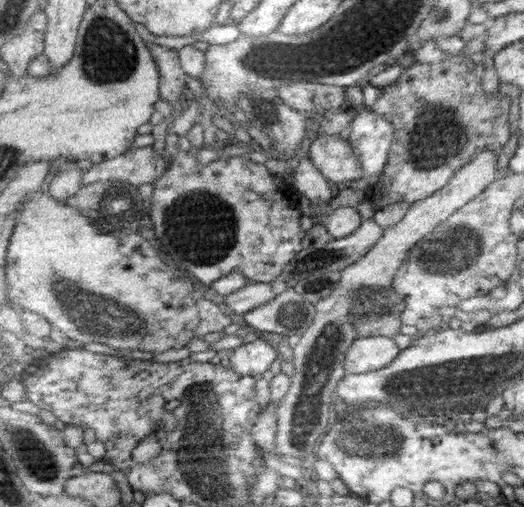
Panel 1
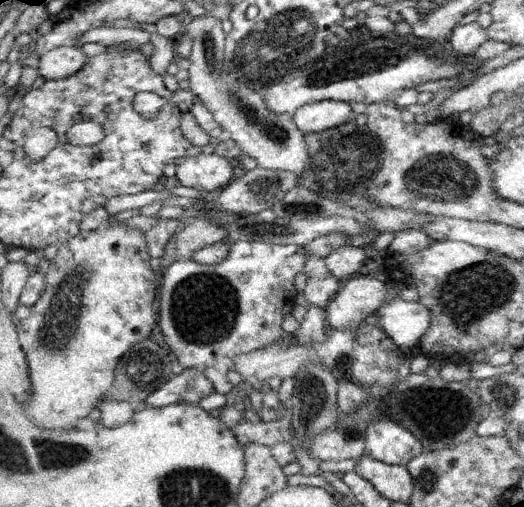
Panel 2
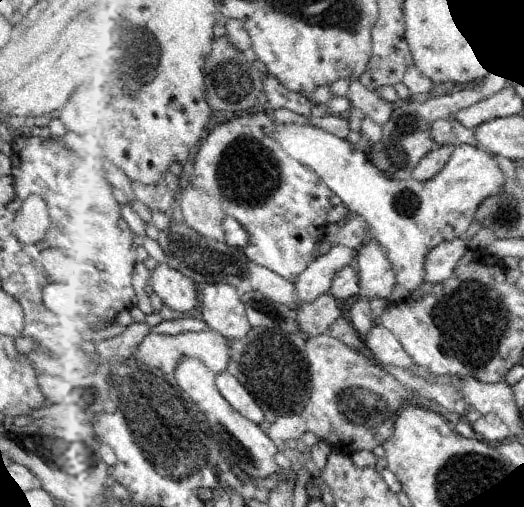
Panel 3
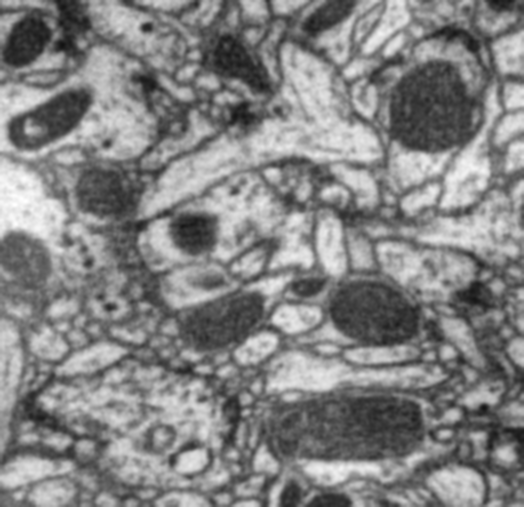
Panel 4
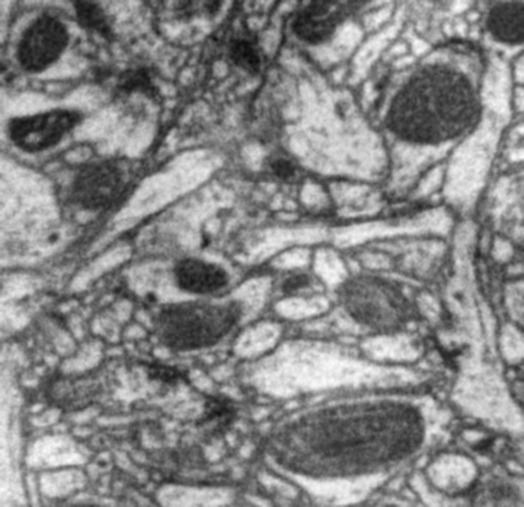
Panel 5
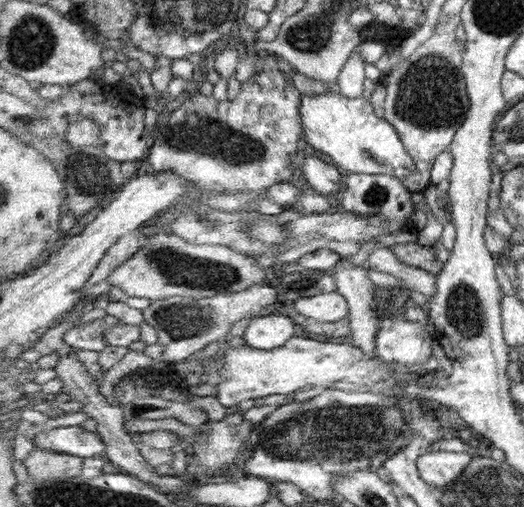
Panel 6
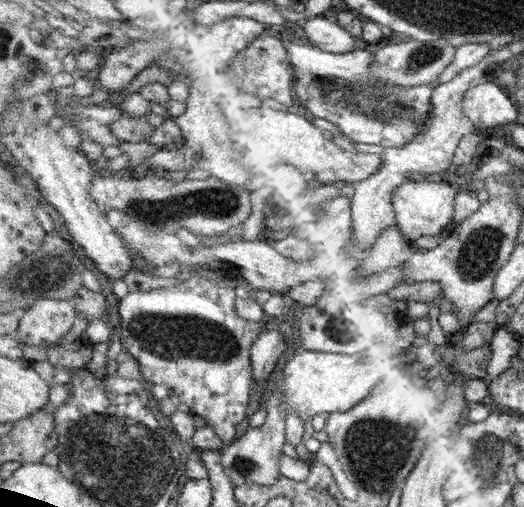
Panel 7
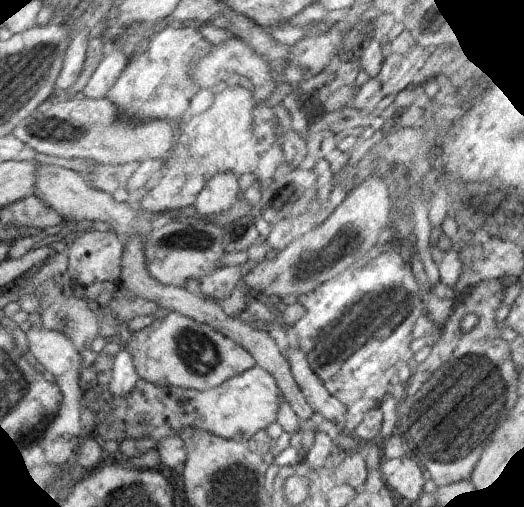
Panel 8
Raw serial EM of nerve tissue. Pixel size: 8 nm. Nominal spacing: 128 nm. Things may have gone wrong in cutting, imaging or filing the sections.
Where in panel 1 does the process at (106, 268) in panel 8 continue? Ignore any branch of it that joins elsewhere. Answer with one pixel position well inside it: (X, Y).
(369, 355)

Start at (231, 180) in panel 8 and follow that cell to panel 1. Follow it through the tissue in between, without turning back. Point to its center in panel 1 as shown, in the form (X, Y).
(254, 358)

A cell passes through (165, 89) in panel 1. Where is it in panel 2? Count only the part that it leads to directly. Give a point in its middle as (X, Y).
(266, 475)

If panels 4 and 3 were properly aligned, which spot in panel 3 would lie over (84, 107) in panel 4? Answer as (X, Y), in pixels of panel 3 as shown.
(297, 19)

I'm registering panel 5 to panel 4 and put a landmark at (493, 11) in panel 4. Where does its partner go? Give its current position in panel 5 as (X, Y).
(504, 32)

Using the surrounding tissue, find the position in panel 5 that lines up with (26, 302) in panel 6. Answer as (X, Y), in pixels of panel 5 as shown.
(30, 283)

